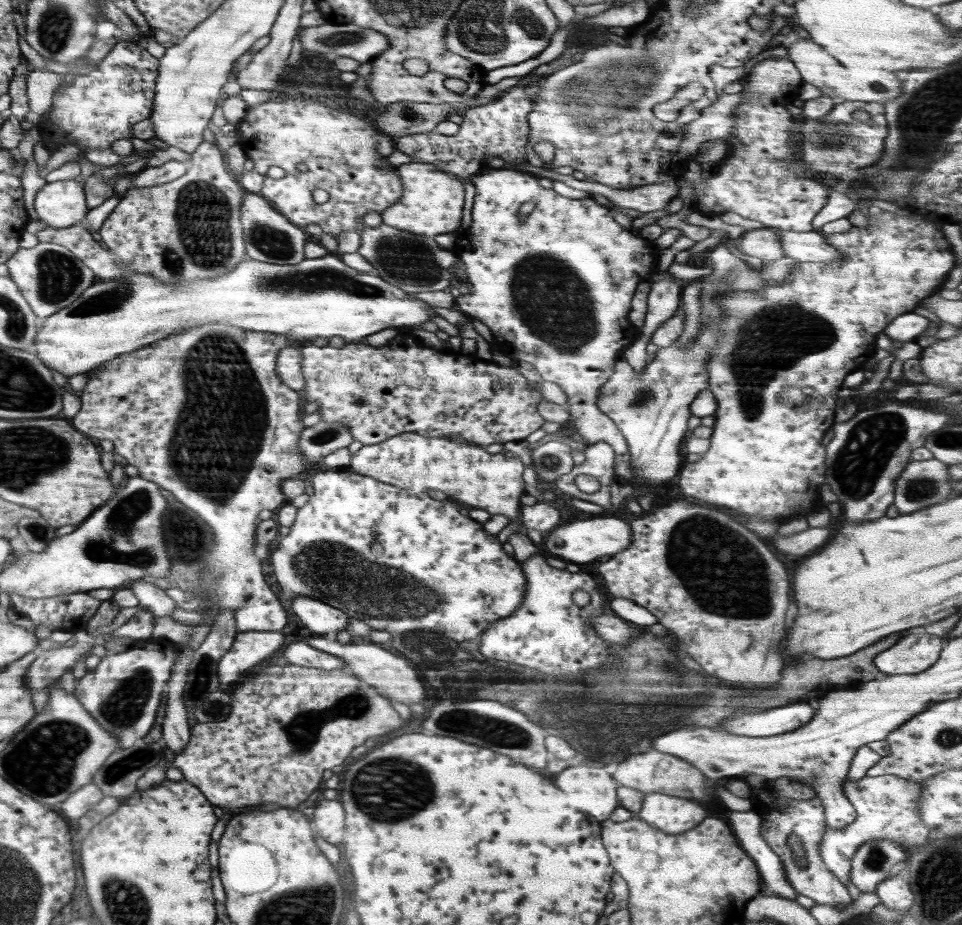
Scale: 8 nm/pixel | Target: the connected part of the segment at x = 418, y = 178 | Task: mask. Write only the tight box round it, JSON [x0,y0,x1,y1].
[381,164,466,238]

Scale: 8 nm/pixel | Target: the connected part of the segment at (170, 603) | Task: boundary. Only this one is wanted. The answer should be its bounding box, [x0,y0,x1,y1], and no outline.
[128,579,179,617]

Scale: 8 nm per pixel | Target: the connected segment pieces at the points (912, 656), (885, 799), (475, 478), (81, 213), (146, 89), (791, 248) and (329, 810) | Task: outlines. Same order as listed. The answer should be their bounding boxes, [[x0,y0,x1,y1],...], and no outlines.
[[874,634,944,675],[819,775,930,893],[347,432,524,518],[34,180,86,228],[41,39,159,158],[779,229,843,263],[310,799,345,846]]

